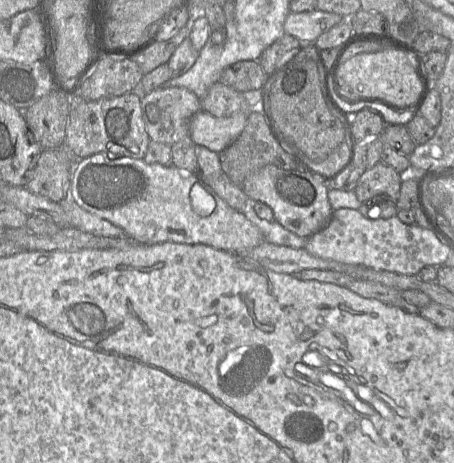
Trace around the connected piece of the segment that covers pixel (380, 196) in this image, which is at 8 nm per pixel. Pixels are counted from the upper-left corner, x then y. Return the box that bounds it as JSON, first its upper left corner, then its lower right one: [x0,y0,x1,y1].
[354,162,404,205]

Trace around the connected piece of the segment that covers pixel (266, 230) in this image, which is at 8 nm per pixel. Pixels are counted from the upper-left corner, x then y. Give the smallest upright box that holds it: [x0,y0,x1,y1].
[242,198,307,249]

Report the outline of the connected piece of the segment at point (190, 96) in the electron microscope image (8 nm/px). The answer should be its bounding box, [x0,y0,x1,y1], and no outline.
[141,88,201,145]

